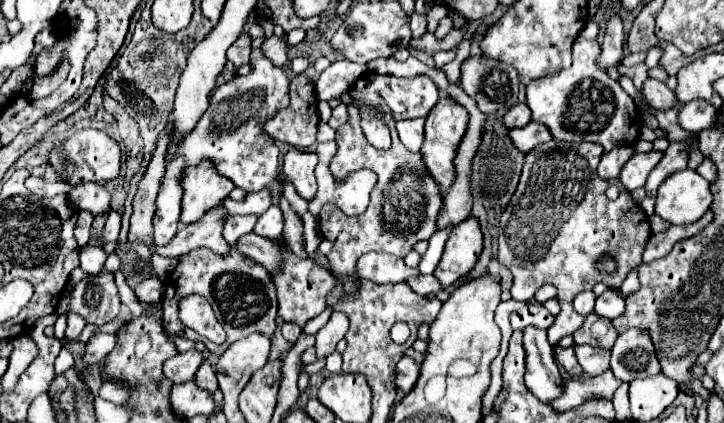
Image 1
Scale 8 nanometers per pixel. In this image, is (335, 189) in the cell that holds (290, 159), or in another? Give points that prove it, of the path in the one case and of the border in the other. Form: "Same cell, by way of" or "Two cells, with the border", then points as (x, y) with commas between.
Two cells, with the border (308, 201), (315, 199), (316, 192), (318, 191), (318, 183), (316, 180), (315, 169), (318, 165), (319, 158), (315, 152)

